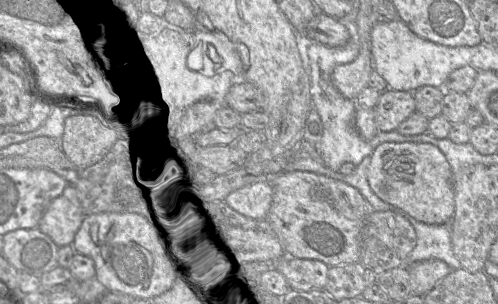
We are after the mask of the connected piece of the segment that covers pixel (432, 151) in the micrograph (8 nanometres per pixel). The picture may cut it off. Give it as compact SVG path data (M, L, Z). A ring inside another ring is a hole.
M382 142L374 146L367 181L382 201L426 224L450 223L454 214L453 173L444 154L433 144Z

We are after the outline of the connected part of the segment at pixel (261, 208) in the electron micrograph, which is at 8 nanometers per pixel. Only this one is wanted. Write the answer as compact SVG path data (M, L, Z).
M264 178L229 193L223 201L246 217L265 219L271 207L272 199L273 188L270 178Z

